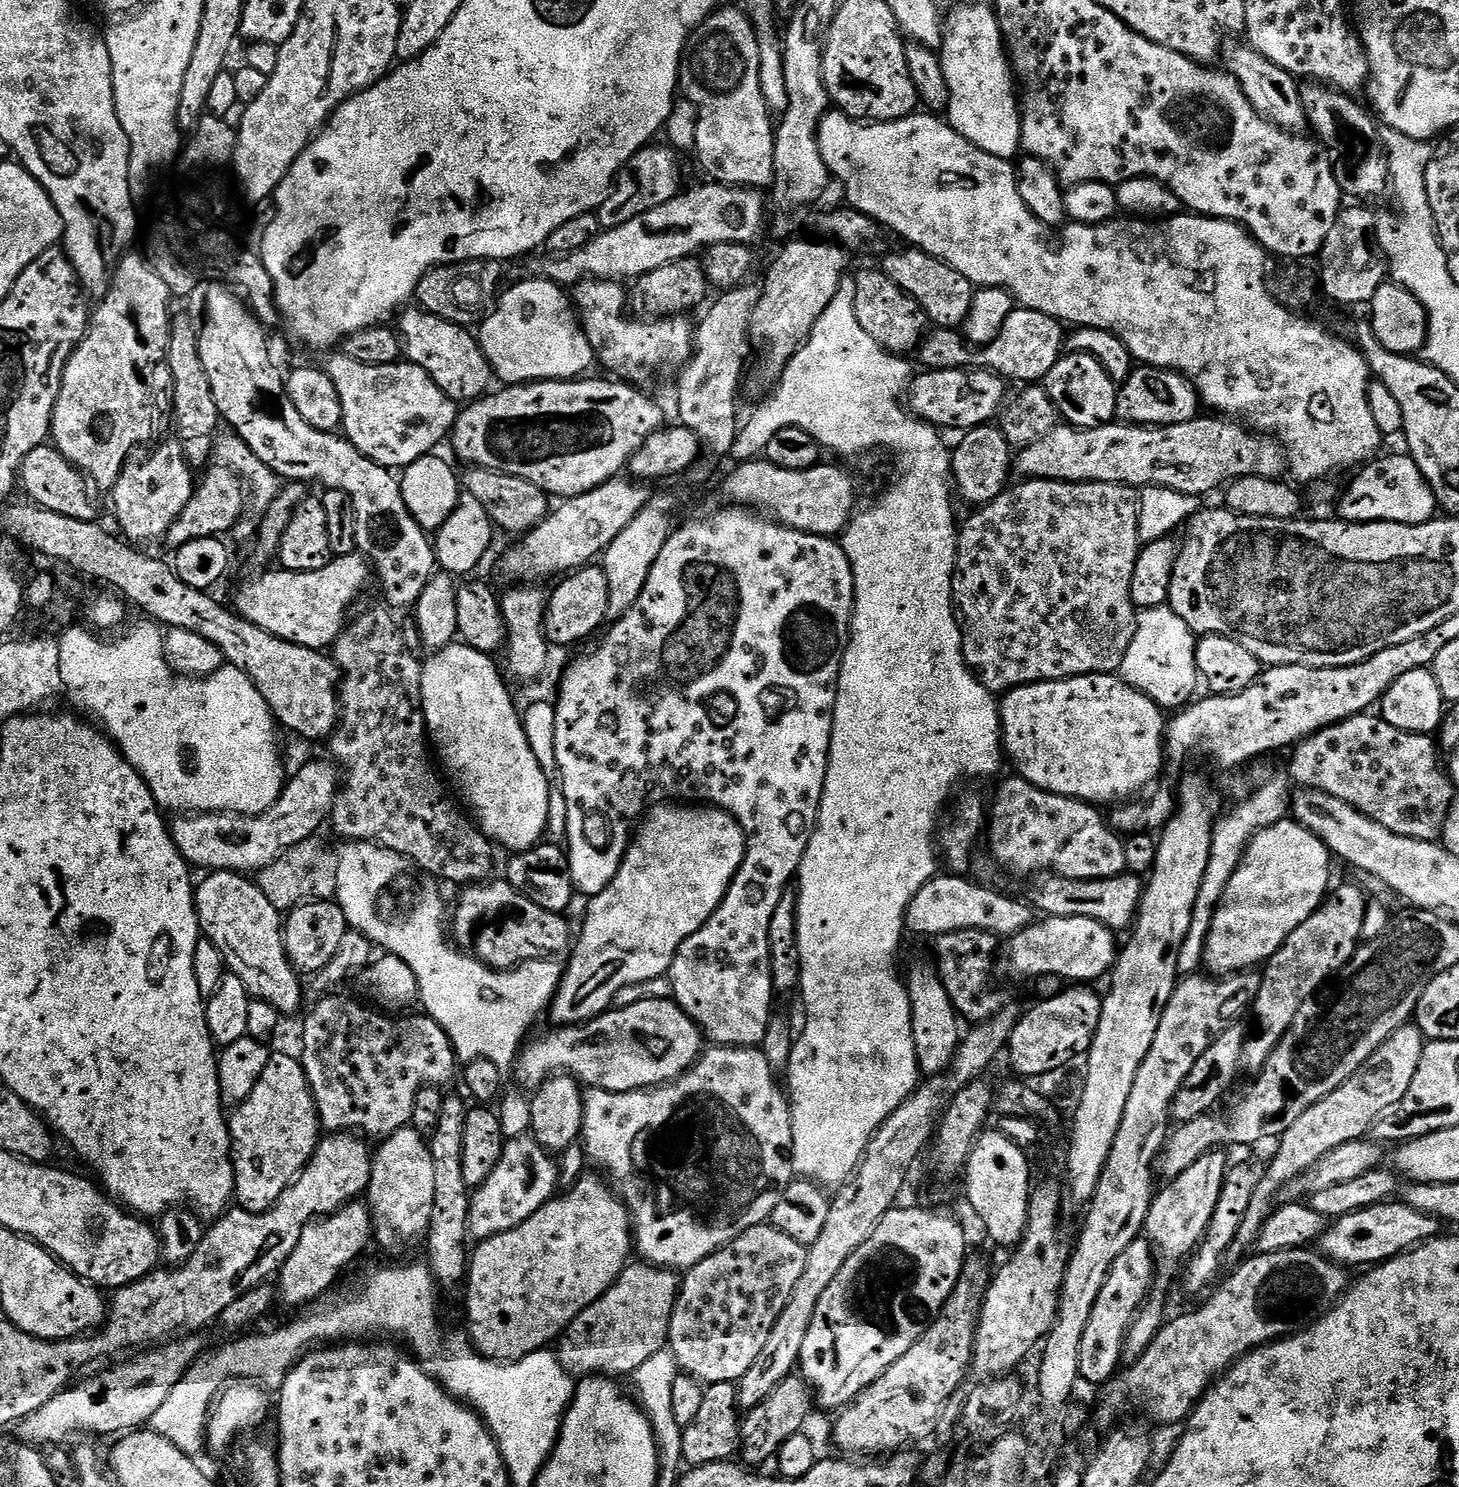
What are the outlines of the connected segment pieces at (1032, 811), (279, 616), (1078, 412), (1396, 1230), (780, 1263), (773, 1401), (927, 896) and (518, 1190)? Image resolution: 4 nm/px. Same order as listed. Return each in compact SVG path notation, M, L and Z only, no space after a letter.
M1012 774L1009 780L1004 780L1000 784L1000 789L996 792L996 797L990 800L990 811L986 816L986 848L992 851L992 856L1005 868L1008 872L1013 872L1016 876L1032 876L1037 874L1051 874L1053 876L1061 876L1064 880L1101 880L1102 878L1110 878L1111 876L1121 875L1126 869L1126 854L1124 853L1124 840L1118 835L1115 828L1109 826L1100 817L1101 809L1093 806L1083 800L1075 800L1069 796L1059 796L1053 792L1042 790L1038 786L1034 786L1029 780L1023 780L1020 775Z
M353 554L351 556L338 556L328 561L322 570L310 570L309 572L285 572L283 570L261 571L257 580L252 580L242 589L234 603L235 611L243 620L249 620L254 626L266 630L272 636L282 638L286 642L294 642L298 646L318 648L321 650L331 649L336 639L343 634L349 623L348 611L352 603L364 592L364 587L370 580L370 565L363 556Z
M1068 352L1061 355L1050 374L1042 381L1046 394L1054 402L1059 419L1074 428L1097 428L1116 420L1116 390L1118 385L1106 374L1102 362L1090 354Z
M1385 1202L1366 1206L1354 1214L1335 1217L1325 1227L1324 1234L1318 1241L1318 1248L1329 1260L1355 1270L1359 1264L1375 1266L1401 1256L1403 1252L1417 1248L1425 1240L1431 1240L1441 1228L1441 1221L1435 1216L1422 1214L1422 1210L1414 1210L1403 1202Z
M765 1222L750 1226L750 1230L738 1234L734 1242L687 1269L680 1282L680 1292L676 1295L667 1342L681 1373L693 1376L704 1386L735 1384L740 1380L758 1358L764 1343L770 1339L774 1322L778 1322L782 1310L786 1310L786 1302L790 1302L790 1294L794 1294L794 1285L802 1279L802 1270L806 1270L807 1257L808 1248L805 1245L794 1242L790 1234L782 1234L782 1230Z
M793 1374L786 1377L774 1390L774 1394L770 1394L770 1398L766 1398L766 1402L747 1409L740 1425L739 1459L748 1466L764 1464L768 1459L771 1461L777 1455L780 1447L792 1435L799 1433L804 1428L803 1424L807 1422L812 1408L814 1409L812 1389L799 1375Z
M937 874L932 877L930 882L926 882L922 886L922 890L918 890L918 894L914 894L914 898L910 902L910 906L908 907L908 912L904 916L904 923L906 925L907 931L909 933L912 932L916 936L929 936L929 938L935 938L937 936L941 936L942 934L950 934L951 932L957 932L958 930L982 930L983 932L990 932L993 936L997 938L1011 938L1016 936L1021 932L1022 929L1028 927L1029 924L1033 923L1034 920L1034 908L1031 903L1025 902L1023 904L1020 900L1015 900L1012 896L1003 896L1000 892L995 892L992 888L983 888L980 884L975 884L974 881L968 880L972 878L965 878L960 874L947 874L948 876L943 876L943 874Z
M531 1135L513 1136L498 1158L498 1166L490 1170L490 1178L472 1192L468 1234L473 1241L489 1240L506 1230L514 1230L530 1218L543 1204L557 1195L560 1172L553 1157Z

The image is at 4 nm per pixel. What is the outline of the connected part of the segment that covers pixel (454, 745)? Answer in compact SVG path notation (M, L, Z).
M463 642L450 643L433 651L429 656L432 657L428 661L425 659L422 664L424 722L431 747L442 768L444 763L443 771L446 776L448 771L447 779L454 788L456 783L455 791L462 800L464 795L463 803L470 809L475 823L489 840L499 847L501 844L502 847L509 848L509 853L512 854L535 848L545 839L550 828L548 815L554 810L554 803L550 800L553 785L548 781L549 773L544 772L542 766L538 766L534 750L530 750L521 709L516 709L516 704L512 701L495 662L492 661L495 659L489 653L474 650Z

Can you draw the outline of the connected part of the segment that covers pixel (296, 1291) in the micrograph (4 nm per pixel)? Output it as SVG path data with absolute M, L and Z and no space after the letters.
M364 1202L345 1204L332 1215L308 1224L302 1230L302 1238L298 1238L298 1246L294 1246L294 1254L290 1254L290 1258L286 1258L280 1267L279 1299L294 1308L319 1301L325 1295L323 1292L343 1274L344 1268L350 1267L373 1240L372 1213Z

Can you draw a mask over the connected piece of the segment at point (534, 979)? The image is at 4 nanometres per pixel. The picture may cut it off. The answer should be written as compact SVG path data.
M365 840L341 843L338 855L340 869L334 899L342 906L349 929L363 932L373 945L380 947L381 944L384 950L402 958L402 962L414 970L420 991L419 1003L424 1004L423 1011L438 1022L450 1038L457 1061L489 1060L494 1066L511 1069L514 1054L519 1053L525 1043L524 1035L543 1012L545 1015L549 1011L560 988L561 965L549 958L528 960L511 970L488 967L446 939L444 900L432 888L421 894L420 901L409 910L408 916L401 920L383 920L380 895L403 874L404 857L381 844L368 844Z

